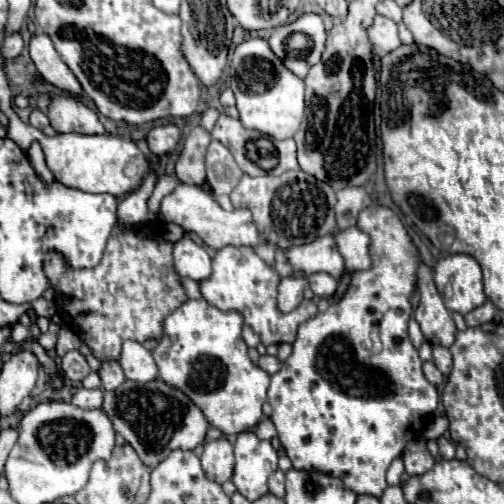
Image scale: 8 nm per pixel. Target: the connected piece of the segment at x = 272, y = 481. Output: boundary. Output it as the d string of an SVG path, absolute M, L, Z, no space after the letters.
M280 469L270 475L268 487L270 487L270 493L274 493L276 497L284 497L284 473Z

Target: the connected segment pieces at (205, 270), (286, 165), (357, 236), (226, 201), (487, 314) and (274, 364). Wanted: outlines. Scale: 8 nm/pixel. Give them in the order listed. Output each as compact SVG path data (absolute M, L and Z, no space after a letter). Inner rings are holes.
M184 237L174 243L174 267L180 277L202 283L212 275L212 257L202 245L196 245L190 237Z
M294 139L286 141L276 141L276 151L278 151L278 165L276 165L276 175L284 173L286 169L296 169L296 143Z
M350 227L348 231L338 231L336 239L348 271L364 271L372 267L370 237L364 231L360 231L358 227Z
M212 141L206 153L206 173L208 173L208 183L212 185L212 195L214 199L224 207L224 209L234 209L230 203L230 193L244 175L240 167L236 165L232 153L220 143Z
M486 301L482 307L476 307L474 311L466 313L464 321L466 321L468 327L478 327L478 325L490 323L494 319L494 311L496 311L496 307L490 301Z
M262 355L260 361L258 361L258 365L260 365L268 375L274 375L274 373L280 369L278 359L276 359L276 357L270 357L270 355Z

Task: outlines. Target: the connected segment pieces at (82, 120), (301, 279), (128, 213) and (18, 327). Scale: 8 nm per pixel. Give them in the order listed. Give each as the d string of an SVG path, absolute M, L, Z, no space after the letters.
M56 97L50 103L50 125L56 133L84 133L84 135L104 135L104 125L100 123L94 109L78 101L76 97Z
M296 271L292 277L282 279L278 285L278 309L282 313L290 313L292 309L296 309L304 299L302 295L304 287L306 287L306 275L300 271Z
M150 171L150 175L142 181L142 185L134 193L128 193L118 203L118 223L122 227L136 227L140 223L146 223L146 221L154 219L154 213L148 209L146 201L152 195L156 179L158 179L156 173Z
M24 313L24 315L20 315L18 321L12 325L10 335L8 335L8 341L12 341L12 343L22 343L22 341L28 339L28 335L30 335L30 319L28 319L28 315Z

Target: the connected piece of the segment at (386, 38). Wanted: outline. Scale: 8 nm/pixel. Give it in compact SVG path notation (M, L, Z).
M380 15L376 17L374 25L368 29L368 37L372 39L374 51L378 55L386 55L386 53L390 53L402 45L402 41L398 37L396 23L392 23L390 19L384 19Z

